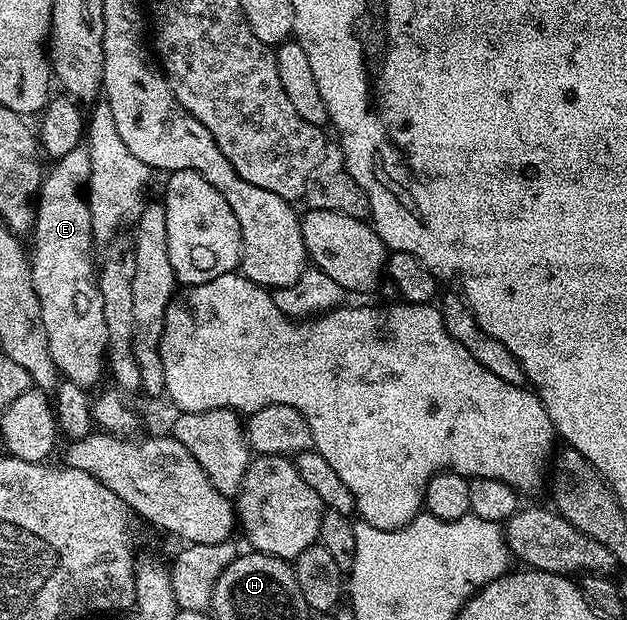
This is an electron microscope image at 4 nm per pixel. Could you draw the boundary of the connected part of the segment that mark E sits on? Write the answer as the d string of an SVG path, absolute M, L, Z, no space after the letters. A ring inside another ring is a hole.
M77 146L52 165L37 192L31 227L32 285L39 296L48 350L58 372L64 380L91 389L105 373L109 336L103 314L102 291L97 283L97 269L88 251L93 244L93 219L82 189L90 175L88 148Z

